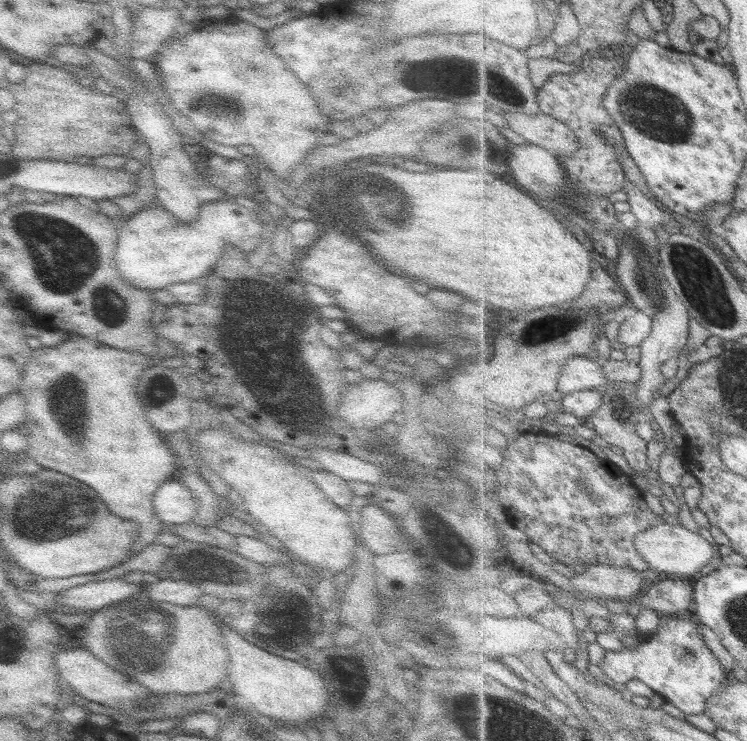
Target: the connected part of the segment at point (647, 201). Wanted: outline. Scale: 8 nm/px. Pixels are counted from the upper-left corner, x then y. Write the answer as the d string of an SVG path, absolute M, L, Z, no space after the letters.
M627 186L625 191L629 197L631 212L639 220L639 225L654 229L666 224L665 210L645 193L640 186Z

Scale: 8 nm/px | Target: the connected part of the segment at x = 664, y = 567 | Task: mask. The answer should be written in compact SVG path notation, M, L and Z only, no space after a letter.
M662 524L654 526L636 536L636 548L640 556L644 556L651 566L650 569L658 572L676 574L685 579L699 577L704 566L712 564L716 558L716 548L701 534L696 534L682 524Z

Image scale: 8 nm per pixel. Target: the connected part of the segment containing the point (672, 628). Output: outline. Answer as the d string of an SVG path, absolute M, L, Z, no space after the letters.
M691 613L660 617L658 630L635 649L607 651L606 654L600 668L609 678L625 685L630 681L645 682L684 714L706 713L709 700L724 690L731 678L729 670L706 644L698 616Z

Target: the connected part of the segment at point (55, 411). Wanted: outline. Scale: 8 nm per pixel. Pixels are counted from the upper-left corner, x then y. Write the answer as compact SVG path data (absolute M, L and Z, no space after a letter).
M72 335L67 341L59 343L56 346L34 349L30 360L28 360L28 364L25 366L23 381L21 382L20 392L27 400L27 415L24 422L29 429L27 434L28 450L25 455L27 460L35 461L44 469L52 469L53 471L61 472L62 474L76 478L80 480L80 482L84 482L84 484L92 487L100 494L100 498L108 504L108 508L110 508L116 516L124 518L124 520L134 520L134 522L138 524L138 537L136 537L136 541L134 541L134 545L132 545L132 549L130 549L128 559L138 556L146 546L155 543L158 537L162 535L162 530L166 526L164 526L162 520L160 520L155 512L153 498L155 492L160 488L160 485L164 484L166 480L176 477L179 471L179 460L176 454L173 452L171 446L160 437L161 432L149 419L143 402L137 393L137 386L142 373L155 362L156 361L152 359L149 354L144 354L134 349L124 350L114 348L109 344L100 343L98 340L92 339L91 337L83 338L81 335Z

